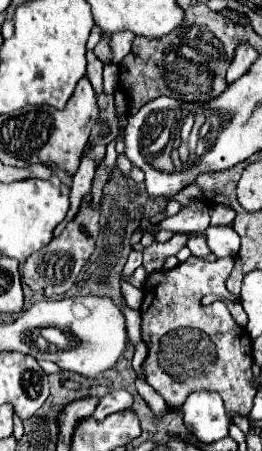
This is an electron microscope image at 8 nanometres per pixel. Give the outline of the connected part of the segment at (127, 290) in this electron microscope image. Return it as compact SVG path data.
M125 282L121 283L121 291L127 305L135 310L139 310L143 302L143 290L133 285L125 285Z

